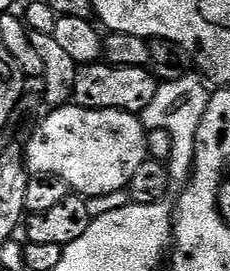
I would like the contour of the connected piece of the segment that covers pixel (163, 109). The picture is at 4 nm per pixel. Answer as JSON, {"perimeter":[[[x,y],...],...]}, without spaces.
{"perimeter":[[[195,74],[160,83],[157,94],[153,94],[153,102],[149,102],[147,109],[141,113],[144,128],[168,131],[169,137],[172,138],[171,159],[166,162],[166,166],[171,175],[172,185],[175,186],[186,185],[191,179],[191,170],[195,166],[197,126],[201,126],[201,117],[205,115],[209,95],[209,88],[206,86],[208,87]]]}

